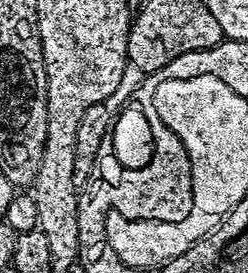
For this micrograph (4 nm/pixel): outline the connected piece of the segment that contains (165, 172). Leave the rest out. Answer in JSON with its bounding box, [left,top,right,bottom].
[111,81,194,223]

